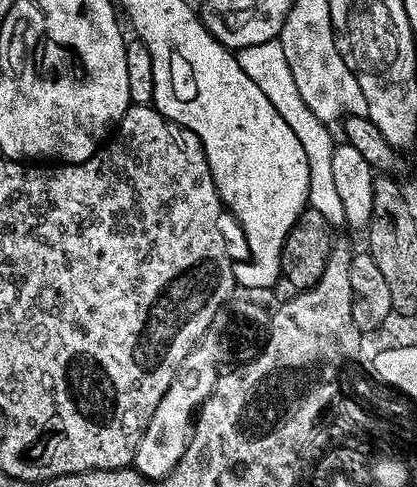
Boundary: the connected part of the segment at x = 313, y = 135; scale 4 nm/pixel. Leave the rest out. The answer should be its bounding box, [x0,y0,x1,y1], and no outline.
[237,40,345,228]

